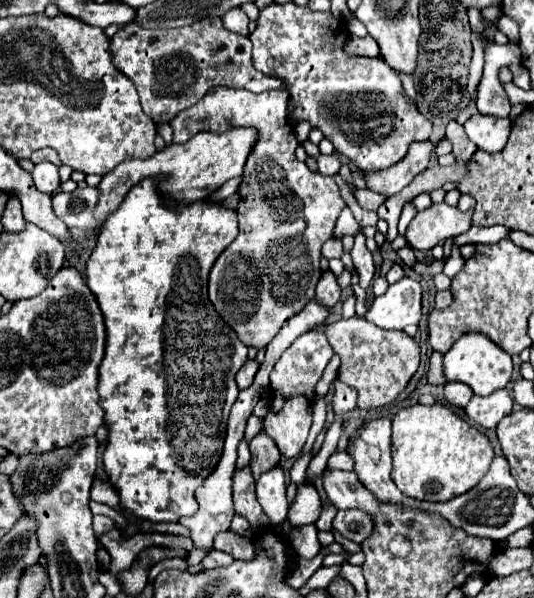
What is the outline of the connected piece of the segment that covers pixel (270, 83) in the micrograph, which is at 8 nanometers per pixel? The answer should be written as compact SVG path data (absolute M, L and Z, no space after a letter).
M209 17L201 19L189 27L181 29L141 29L135 23L125 25L121 31L117 31L111 37L111 51L115 67L121 69L137 87L137 93L141 97L141 107L155 123L159 121L171 121L179 111L195 105L211 87L231 87L231 89L247 89L251 93L261 93L269 89L285 89L283 81L277 77L269 77L259 73L253 67L251 61L251 41L245 35L233 33L223 27L221 17Z

